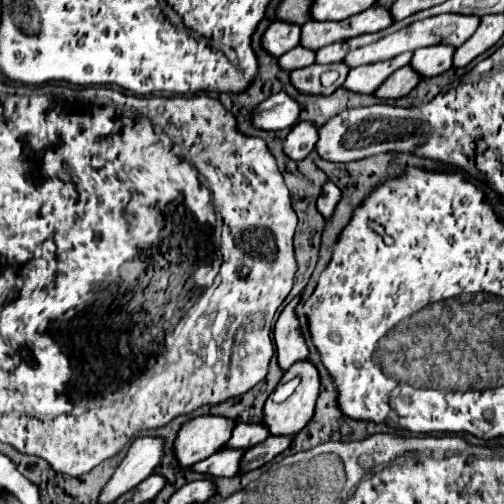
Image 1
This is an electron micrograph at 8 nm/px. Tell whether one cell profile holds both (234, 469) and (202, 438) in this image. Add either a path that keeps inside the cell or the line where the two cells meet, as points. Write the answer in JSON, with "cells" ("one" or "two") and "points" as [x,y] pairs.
{"cells":"two","points":[[192,468],[192,465],[207,459],[212,453],[225,449]]}

